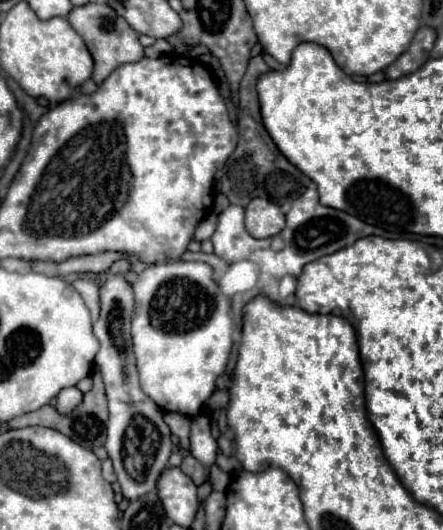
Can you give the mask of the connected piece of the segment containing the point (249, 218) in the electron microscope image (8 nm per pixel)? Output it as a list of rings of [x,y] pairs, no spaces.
[[[251,199],[245,207],[245,229],[255,239],[277,235],[285,227],[285,215],[279,205],[267,199]]]

